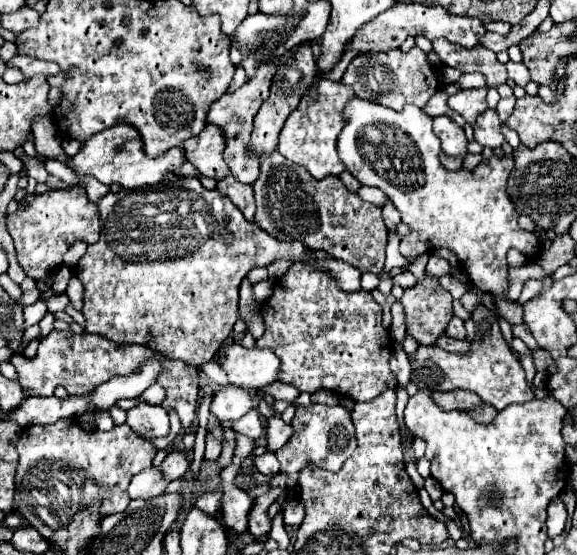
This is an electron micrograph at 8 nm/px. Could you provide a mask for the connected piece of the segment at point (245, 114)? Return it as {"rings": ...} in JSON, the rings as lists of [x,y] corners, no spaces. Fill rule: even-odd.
{"rings":[[[277,60],[271,62],[263,62],[261,66],[257,66],[255,76],[251,80],[247,80],[239,90],[235,90],[233,94],[223,94],[223,98],[219,98],[219,102],[215,102],[207,114],[207,122],[209,124],[217,124],[223,128],[225,132],[225,140],[227,140],[227,148],[225,148],[225,162],[229,164],[231,174],[245,182],[245,184],[255,184],[255,178],[259,178],[259,160],[247,154],[247,144],[249,144],[249,136],[253,130],[253,116],[257,114],[261,102],[269,96],[269,86],[271,86],[271,78],[275,74],[277,68]]]}

